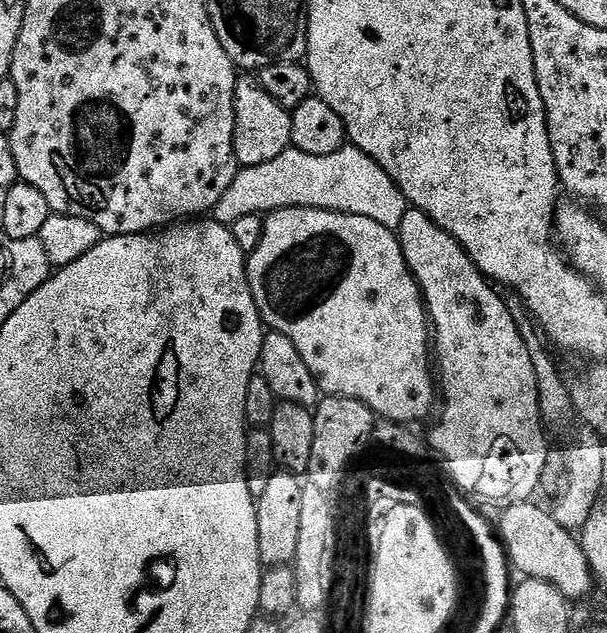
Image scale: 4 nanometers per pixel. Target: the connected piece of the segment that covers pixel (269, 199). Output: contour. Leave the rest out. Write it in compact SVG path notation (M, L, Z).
M290 147L283 151L283 155L271 159L271 163L238 168L235 183L227 187L223 199L219 199L213 208L211 217L220 225L232 227L235 219L243 219L243 215L268 215L277 209L291 207L363 215L395 231L403 223L403 215L411 206L391 175L387 175L387 171L383 171L383 167L379 167L379 163L375 163L375 159L363 151L346 147L331 155L307 155Z

